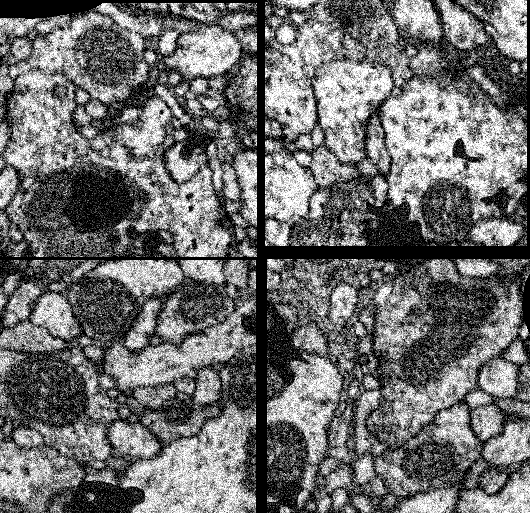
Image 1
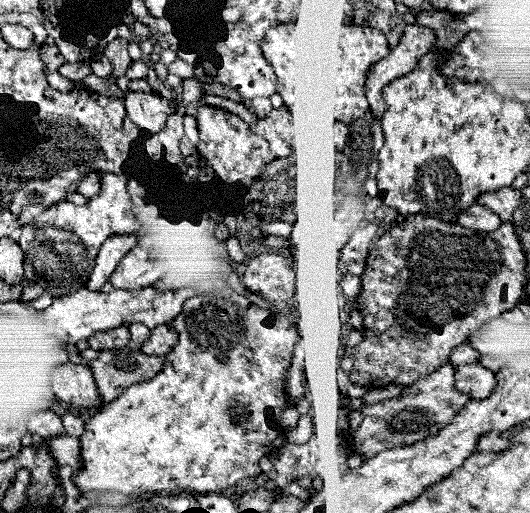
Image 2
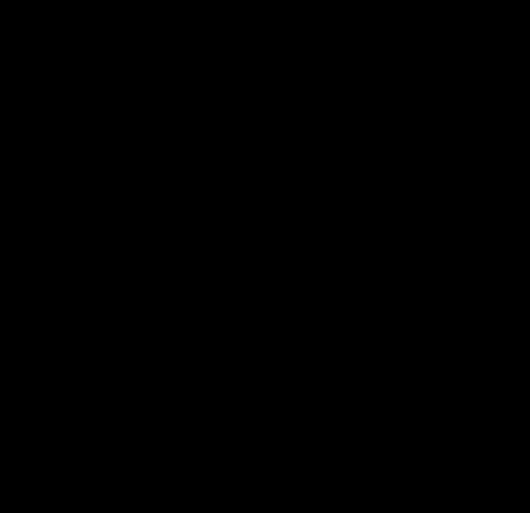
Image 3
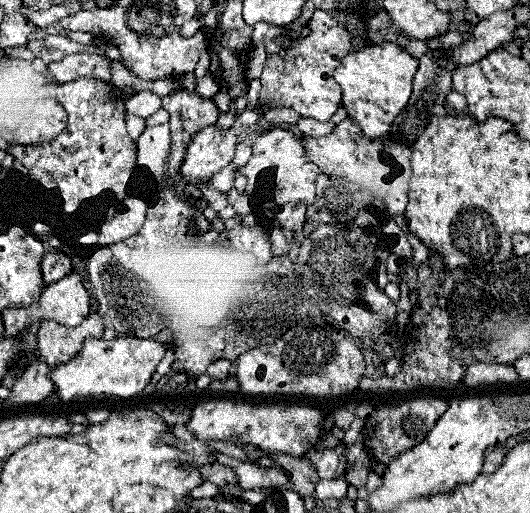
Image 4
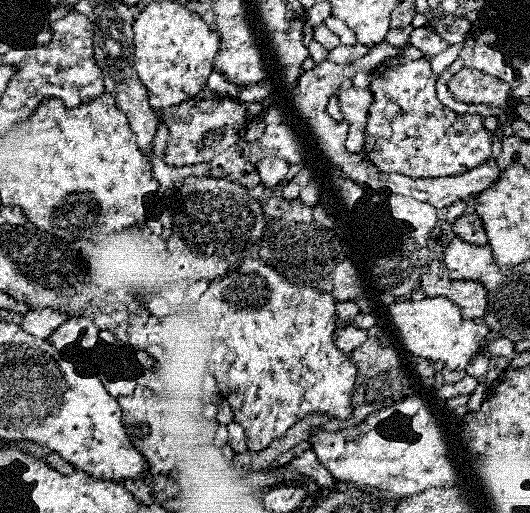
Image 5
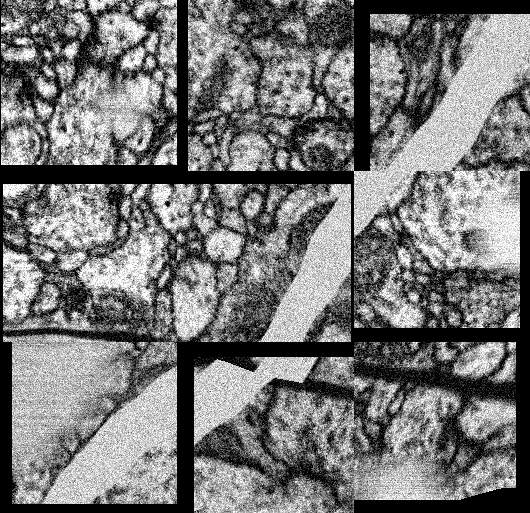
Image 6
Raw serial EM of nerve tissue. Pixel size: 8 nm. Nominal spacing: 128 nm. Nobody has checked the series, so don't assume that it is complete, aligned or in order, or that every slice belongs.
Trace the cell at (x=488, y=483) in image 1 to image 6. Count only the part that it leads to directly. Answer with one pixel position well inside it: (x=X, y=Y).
(x=509, y=437)

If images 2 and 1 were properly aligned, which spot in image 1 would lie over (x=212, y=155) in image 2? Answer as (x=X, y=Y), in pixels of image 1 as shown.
(x=245, y=204)

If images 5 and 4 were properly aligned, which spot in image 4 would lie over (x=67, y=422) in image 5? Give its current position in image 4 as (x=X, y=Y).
(x=485, y=422)

